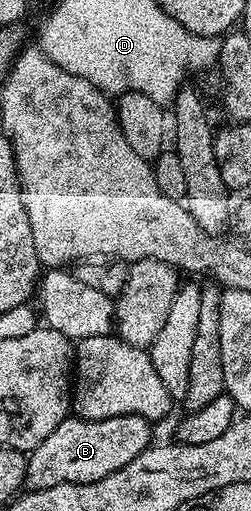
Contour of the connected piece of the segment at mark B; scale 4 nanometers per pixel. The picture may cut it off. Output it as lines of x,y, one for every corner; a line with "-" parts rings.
71,415
44,439
36,448
29,450
26,462
26,485
30,489
60,487
64,483
92,483
128,467
136,455
150,448
151,422
140,415
120,415
103,421
85,421
84,418

